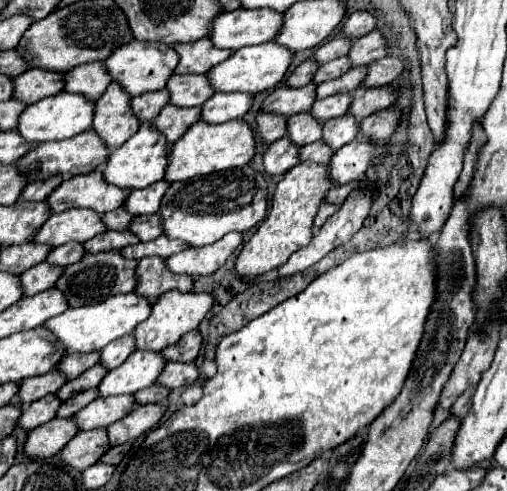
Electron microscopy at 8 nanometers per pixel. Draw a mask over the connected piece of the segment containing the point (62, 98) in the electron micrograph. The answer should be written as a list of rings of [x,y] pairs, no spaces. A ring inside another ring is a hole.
[[[58,93],[46,99],[40,99],[38,103],[32,103],[24,109],[20,115],[18,123],[18,133],[32,143],[46,143],[46,141],[58,141],[58,139],[68,139],[74,137],[82,131],[88,131],[94,121],[94,101],[86,99],[80,93]]]

